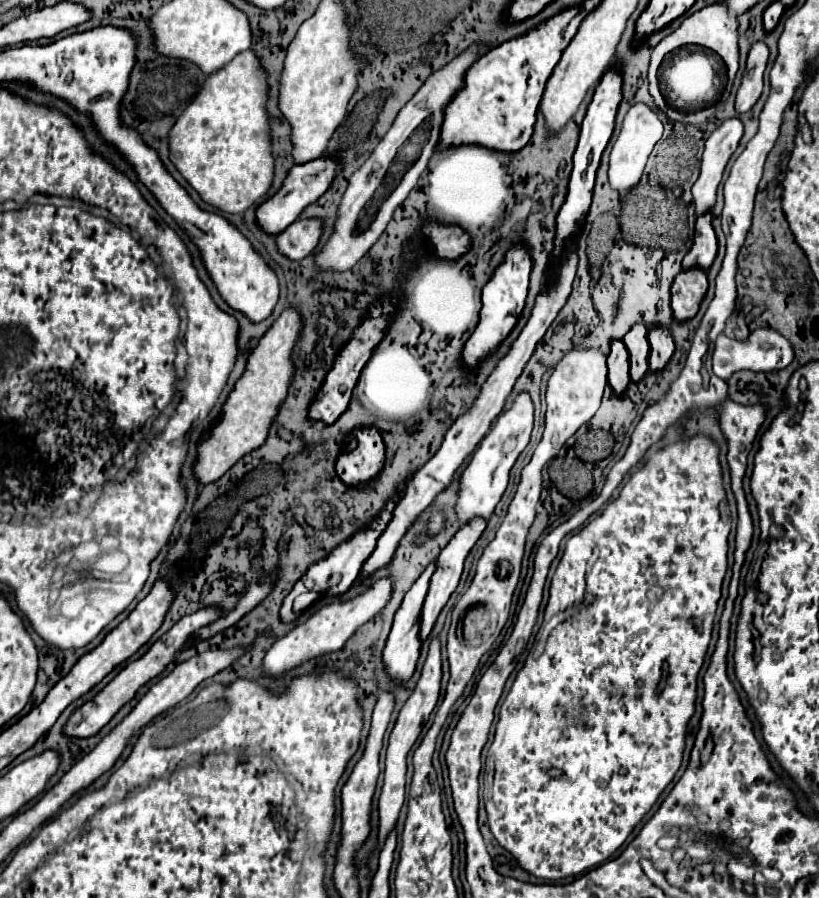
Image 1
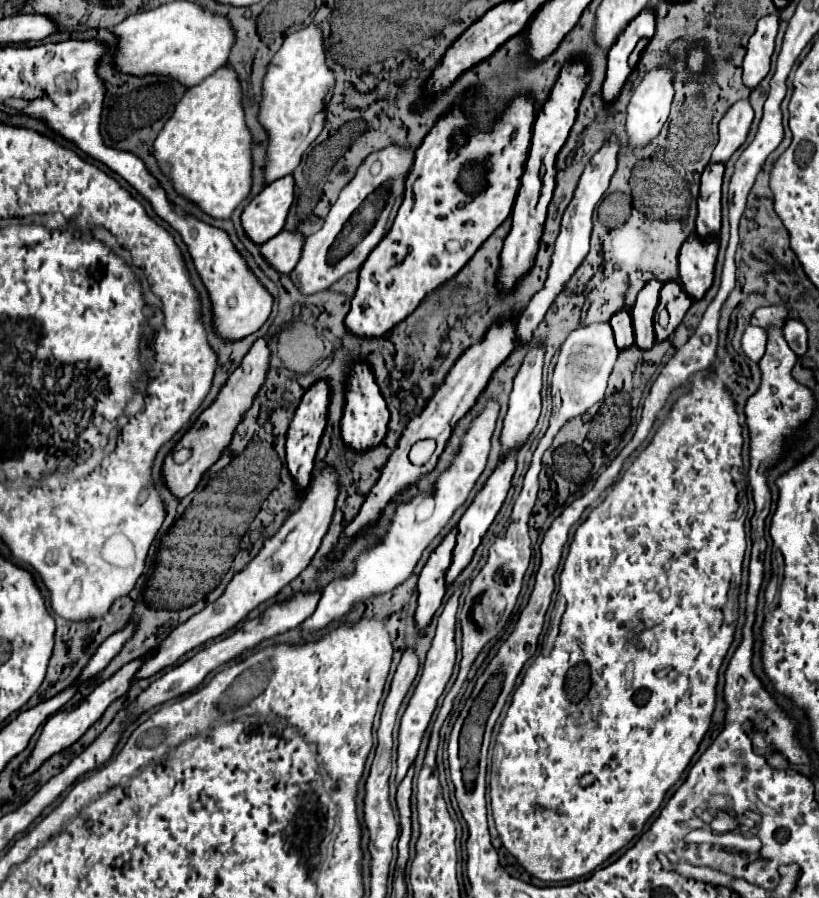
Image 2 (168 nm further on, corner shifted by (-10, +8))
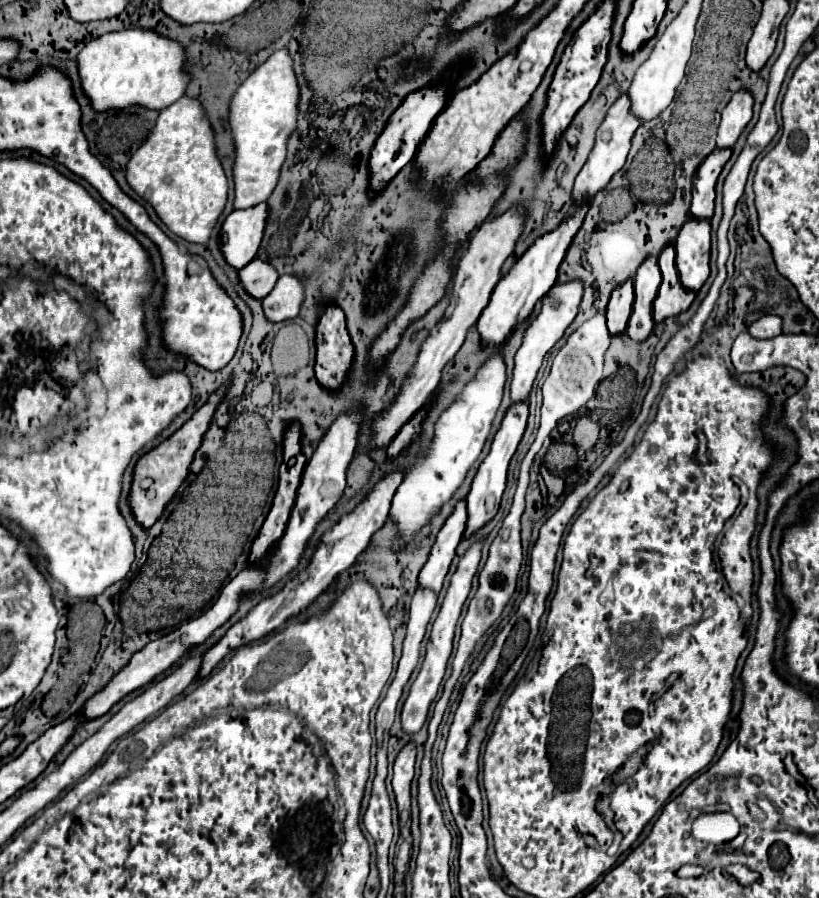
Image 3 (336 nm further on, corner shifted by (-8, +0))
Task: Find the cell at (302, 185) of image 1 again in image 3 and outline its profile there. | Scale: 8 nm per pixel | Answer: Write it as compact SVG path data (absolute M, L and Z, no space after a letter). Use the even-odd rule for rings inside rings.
M266 204L246 210L234 210L222 224L222 256L234 270L244 268L258 252L264 224L268 218Z

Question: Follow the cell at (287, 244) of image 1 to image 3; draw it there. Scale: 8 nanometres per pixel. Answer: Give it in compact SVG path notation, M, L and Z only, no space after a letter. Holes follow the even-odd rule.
M254 258L250 264L246 264L244 268L238 270L238 278L240 278L240 284L244 286L246 294L254 296L256 300L262 300L274 288L278 274L270 264Z

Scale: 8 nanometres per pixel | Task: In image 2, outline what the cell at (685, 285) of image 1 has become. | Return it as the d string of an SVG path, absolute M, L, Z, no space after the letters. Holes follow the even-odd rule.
M690 236L680 250L680 282L692 300L700 300L714 280L718 240L698 240Z

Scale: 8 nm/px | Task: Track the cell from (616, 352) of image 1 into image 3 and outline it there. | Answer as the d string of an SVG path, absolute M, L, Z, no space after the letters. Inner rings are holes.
M626 280L612 290L608 306L606 306L608 330L612 336L622 334L626 330L626 322L628 322L630 312L632 312L632 302L634 302L632 280Z

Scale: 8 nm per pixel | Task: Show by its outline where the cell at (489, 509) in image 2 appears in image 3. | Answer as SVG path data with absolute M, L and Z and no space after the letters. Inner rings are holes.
M526 400L522 404L512 404L506 410L502 426L498 428L498 432L496 432L496 436L492 440L490 452L482 460L482 464L480 464L476 476L474 476L472 488L470 488L468 496L466 496L466 502L468 502L468 526L466 526L464 536L470 536L474 530L478 530L480 526L484 526L488 520L494 518L494 514L498 510L498 504L500 504L500 498L502 498L502 492L504 492L504 486L506 486L506 470L508 470L510 458L516 452L516 446L518 446L518 442L520 442L520 438L524 434L526 418L528 418L528 402Z

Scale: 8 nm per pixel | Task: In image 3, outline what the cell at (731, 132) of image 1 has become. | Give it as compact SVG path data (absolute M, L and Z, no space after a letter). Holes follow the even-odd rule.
M738 90L730 98L726 108L722 110L722 122L716 138L718 148L732 148L736 144L738 136L752 118L752 106L754 106L754 98L750 90Z

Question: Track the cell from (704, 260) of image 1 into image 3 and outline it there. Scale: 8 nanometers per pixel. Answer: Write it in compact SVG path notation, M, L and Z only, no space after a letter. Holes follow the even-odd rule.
M714 148L710 156L706 156L704 164L698 166L694 174L694 188L692 188L692 206L690 214L700 220L710 220L714 212L714 188L716 180L730 158L730 148Z

